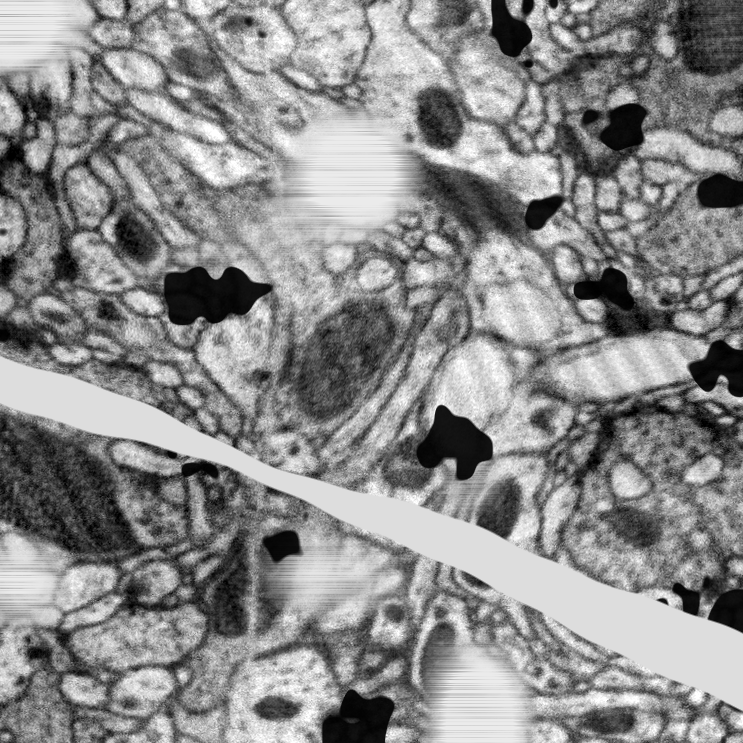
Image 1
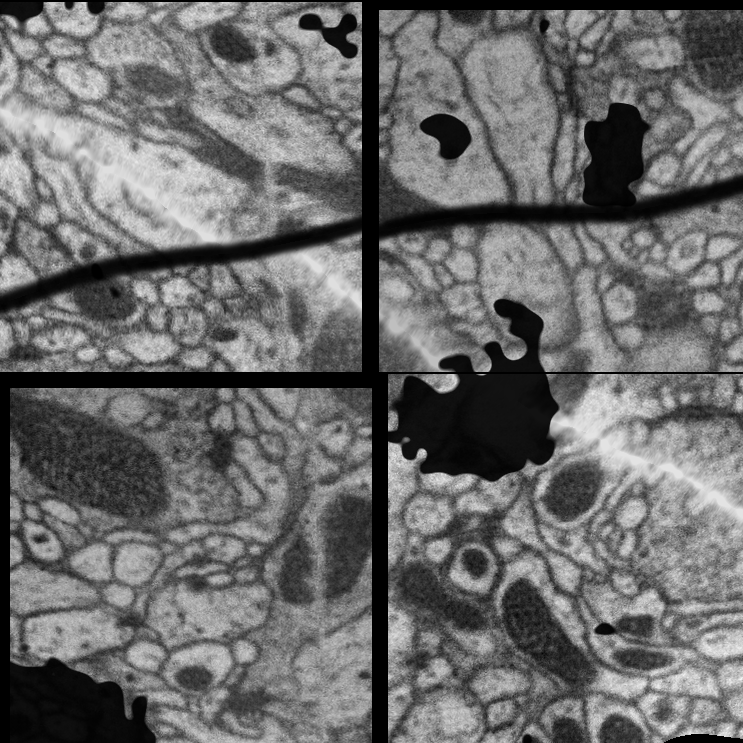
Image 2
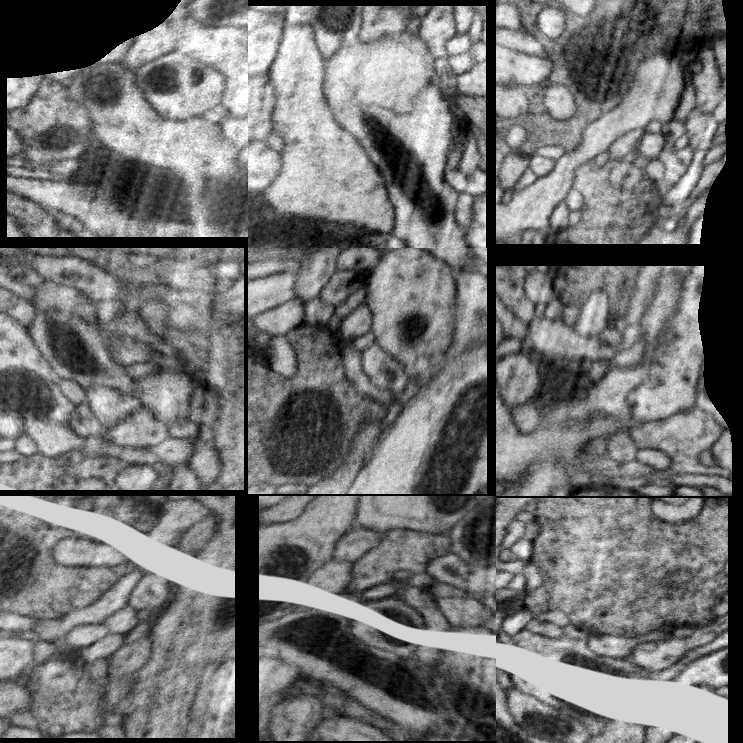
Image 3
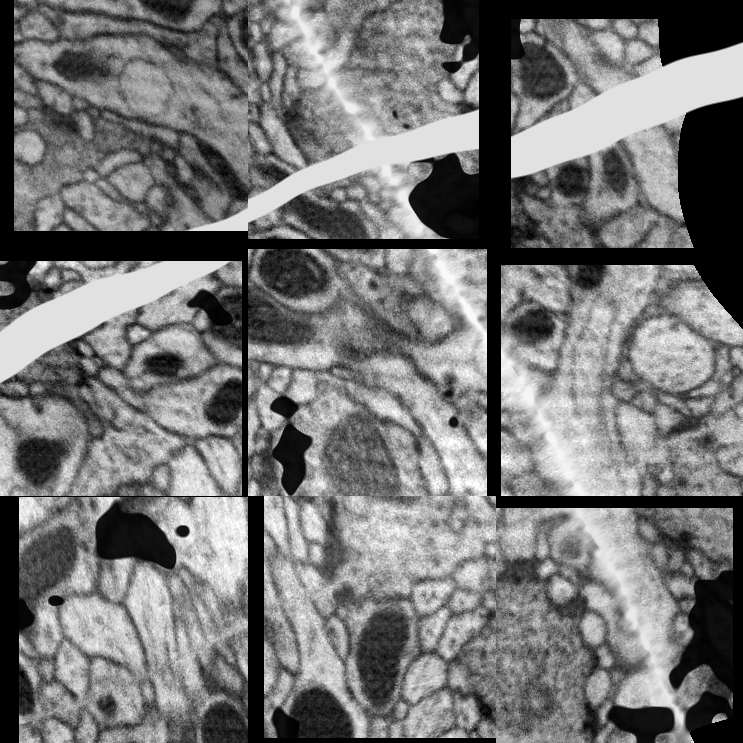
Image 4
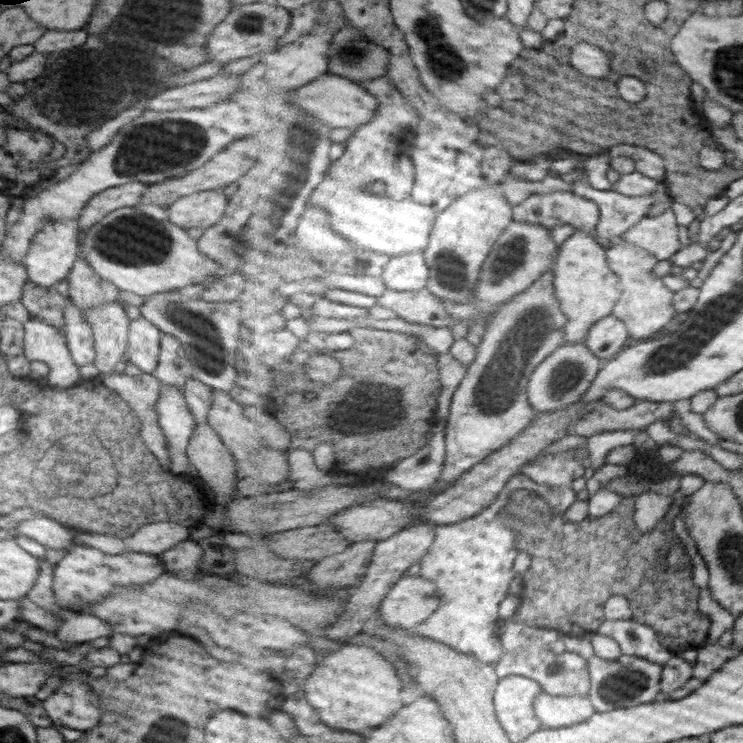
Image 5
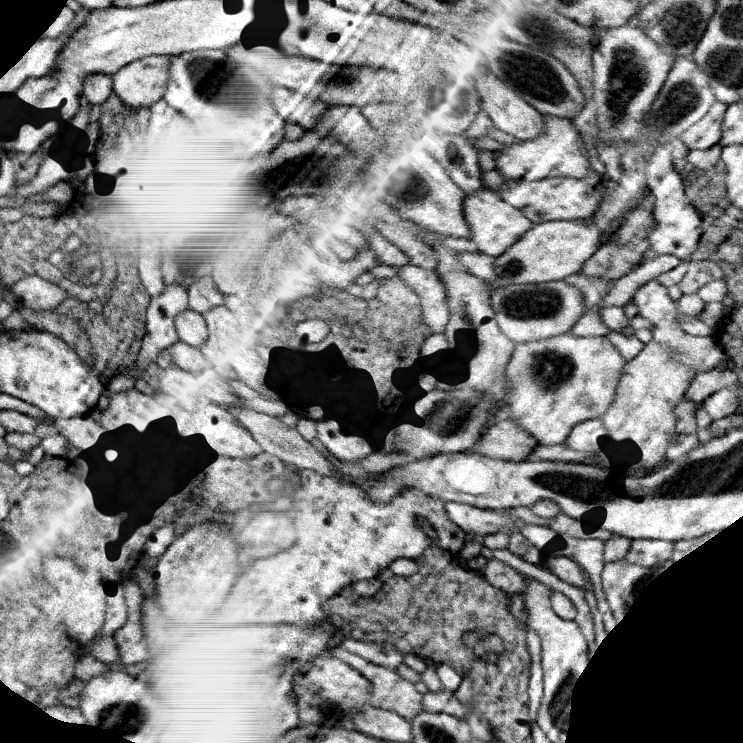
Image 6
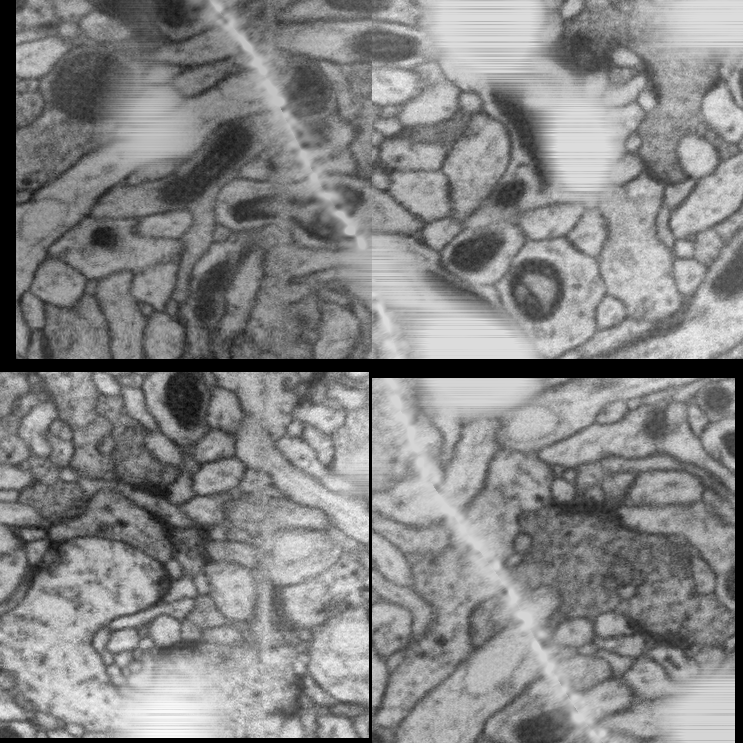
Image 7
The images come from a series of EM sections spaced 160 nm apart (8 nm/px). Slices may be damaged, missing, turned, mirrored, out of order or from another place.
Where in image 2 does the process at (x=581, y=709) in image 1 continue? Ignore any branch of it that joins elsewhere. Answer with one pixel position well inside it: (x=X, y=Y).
(x=723, y=643)

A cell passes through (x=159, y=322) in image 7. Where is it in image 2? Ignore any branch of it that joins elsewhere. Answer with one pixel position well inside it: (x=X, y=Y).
(x=175, y=291)

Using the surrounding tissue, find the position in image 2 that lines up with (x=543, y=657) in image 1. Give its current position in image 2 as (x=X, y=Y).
(x=615, y=600)

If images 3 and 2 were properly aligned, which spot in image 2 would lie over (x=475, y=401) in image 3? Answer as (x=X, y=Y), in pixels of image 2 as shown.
(x=583, y=347)

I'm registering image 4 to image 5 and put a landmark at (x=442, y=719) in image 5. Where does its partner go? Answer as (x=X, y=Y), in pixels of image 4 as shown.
(x=655, y=284)

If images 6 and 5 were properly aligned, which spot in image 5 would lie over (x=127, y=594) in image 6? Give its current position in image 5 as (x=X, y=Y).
(x=300, y=717)

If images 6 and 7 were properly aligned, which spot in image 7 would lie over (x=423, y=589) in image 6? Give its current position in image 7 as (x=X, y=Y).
(x=541, y=560)

